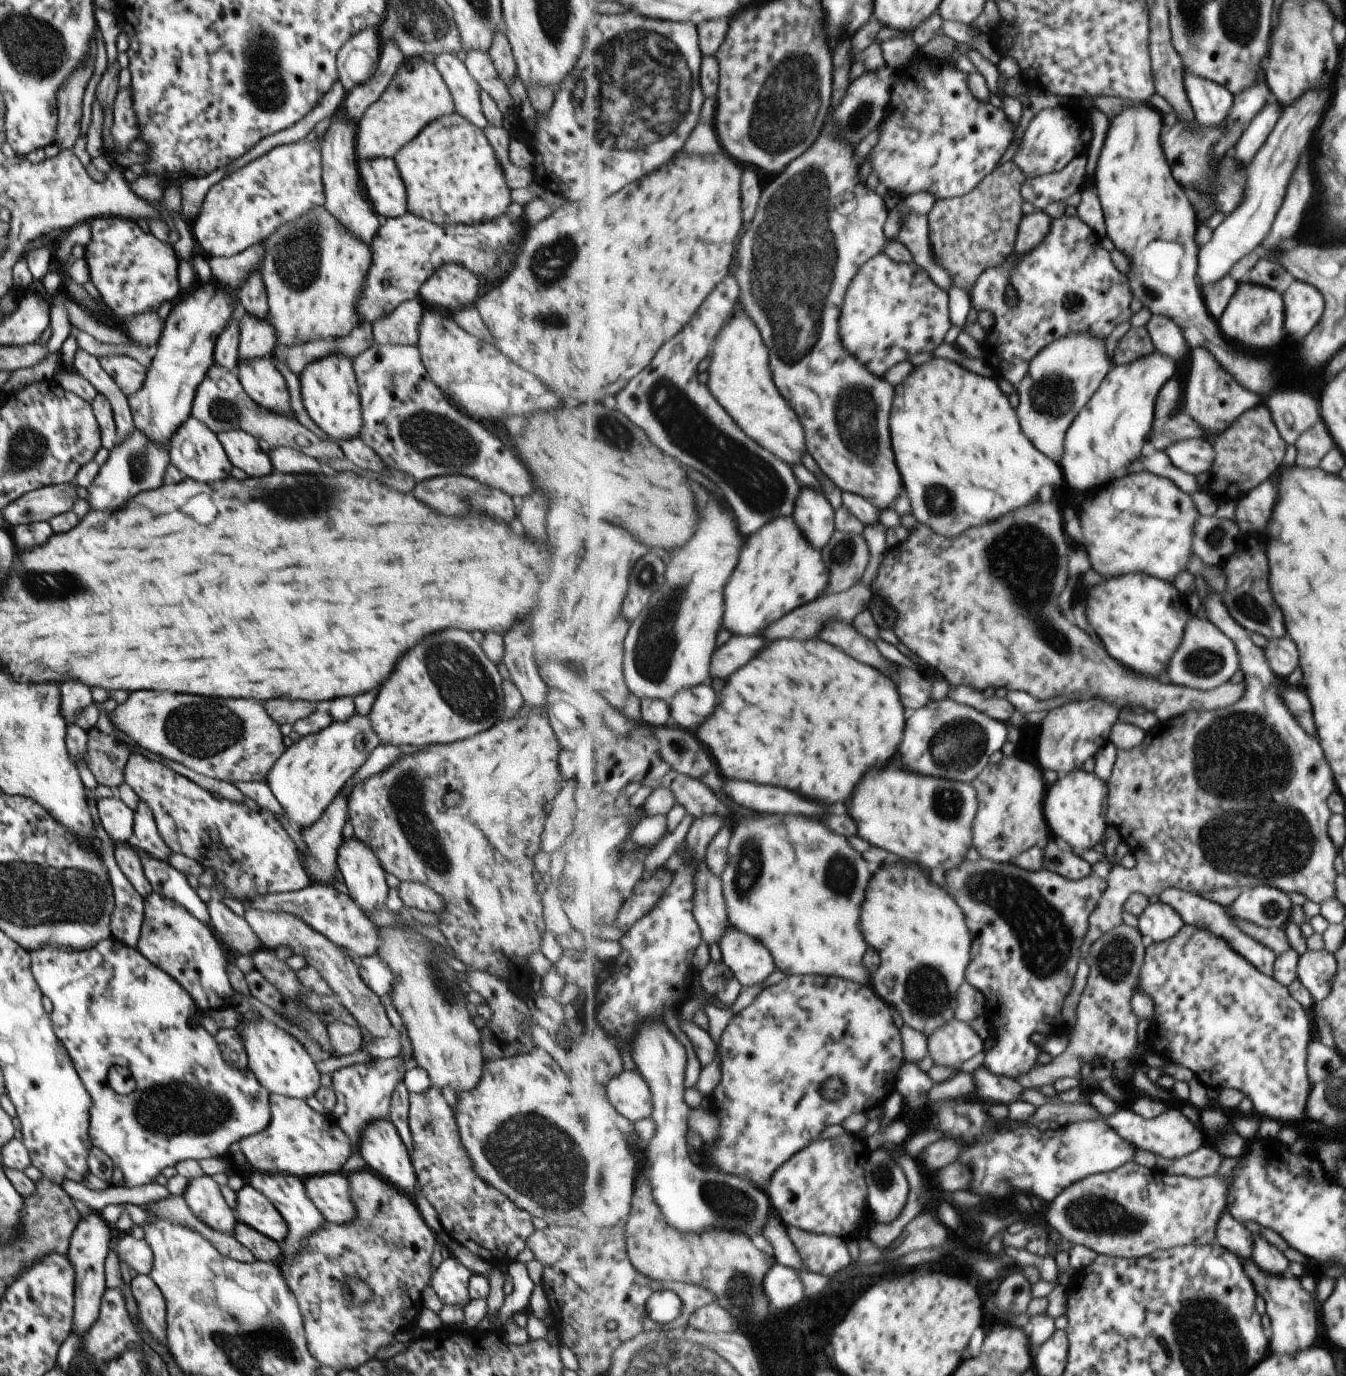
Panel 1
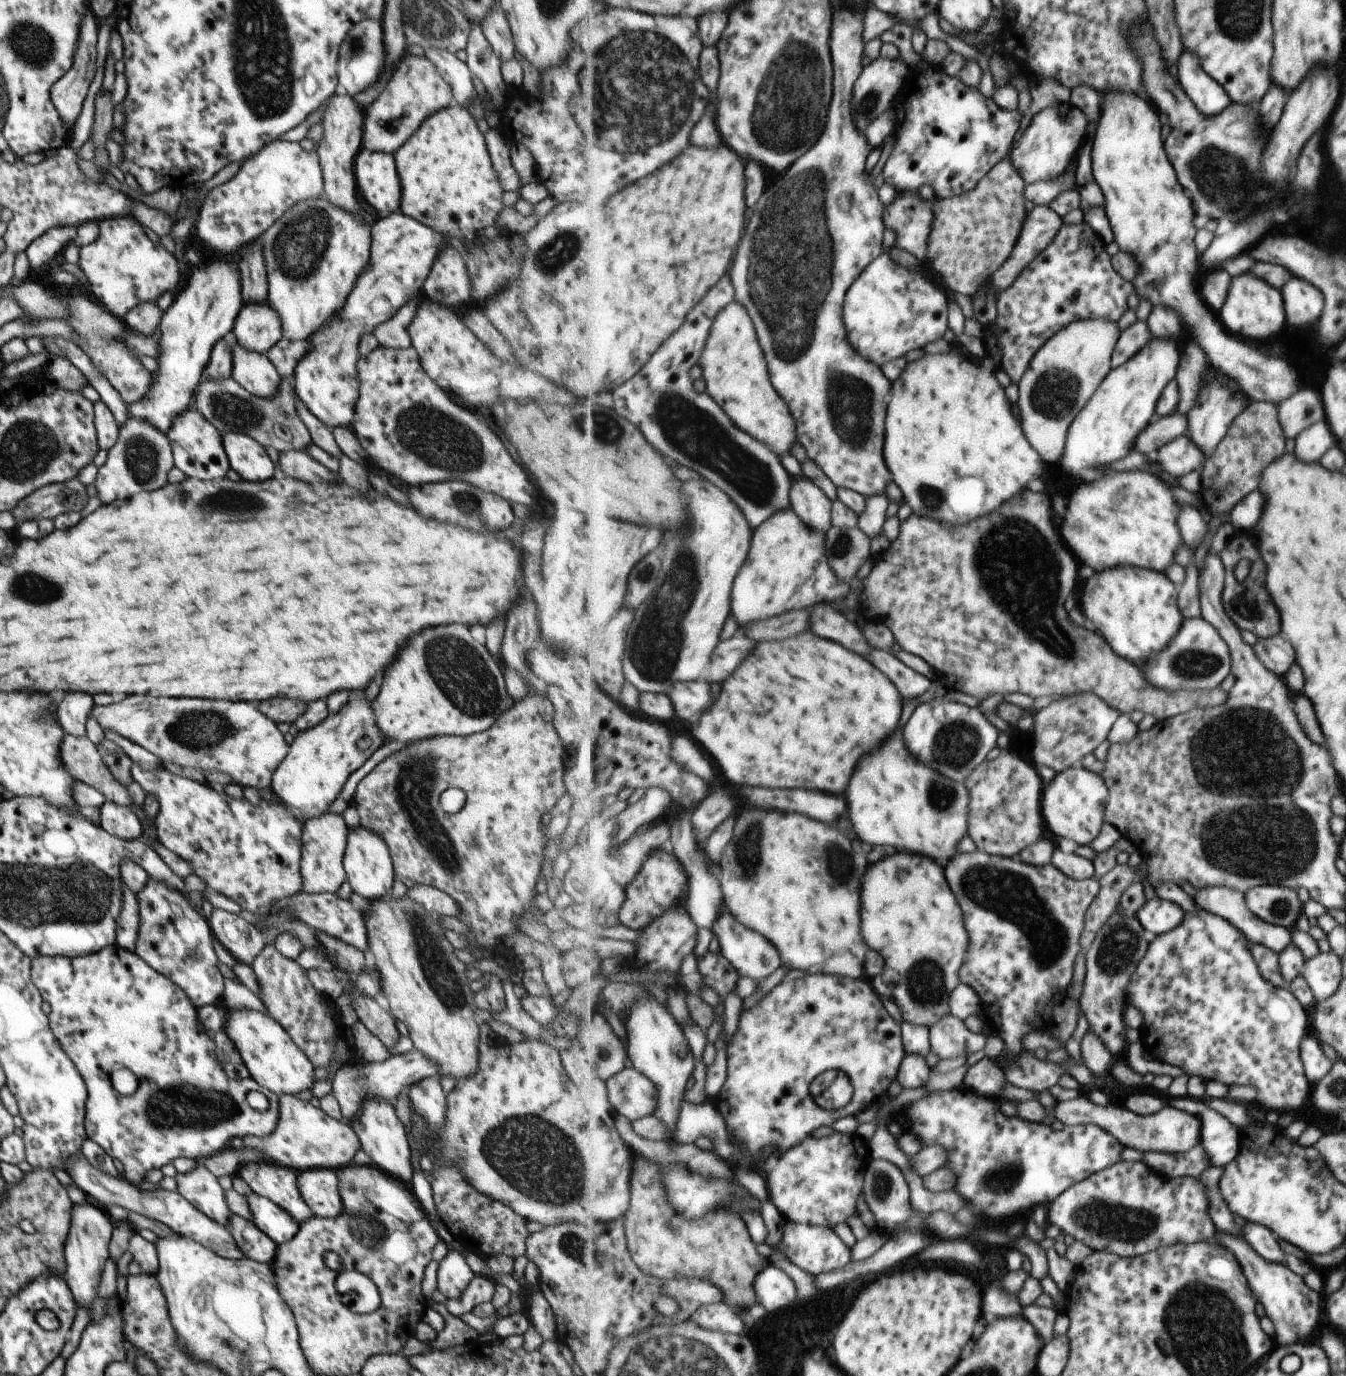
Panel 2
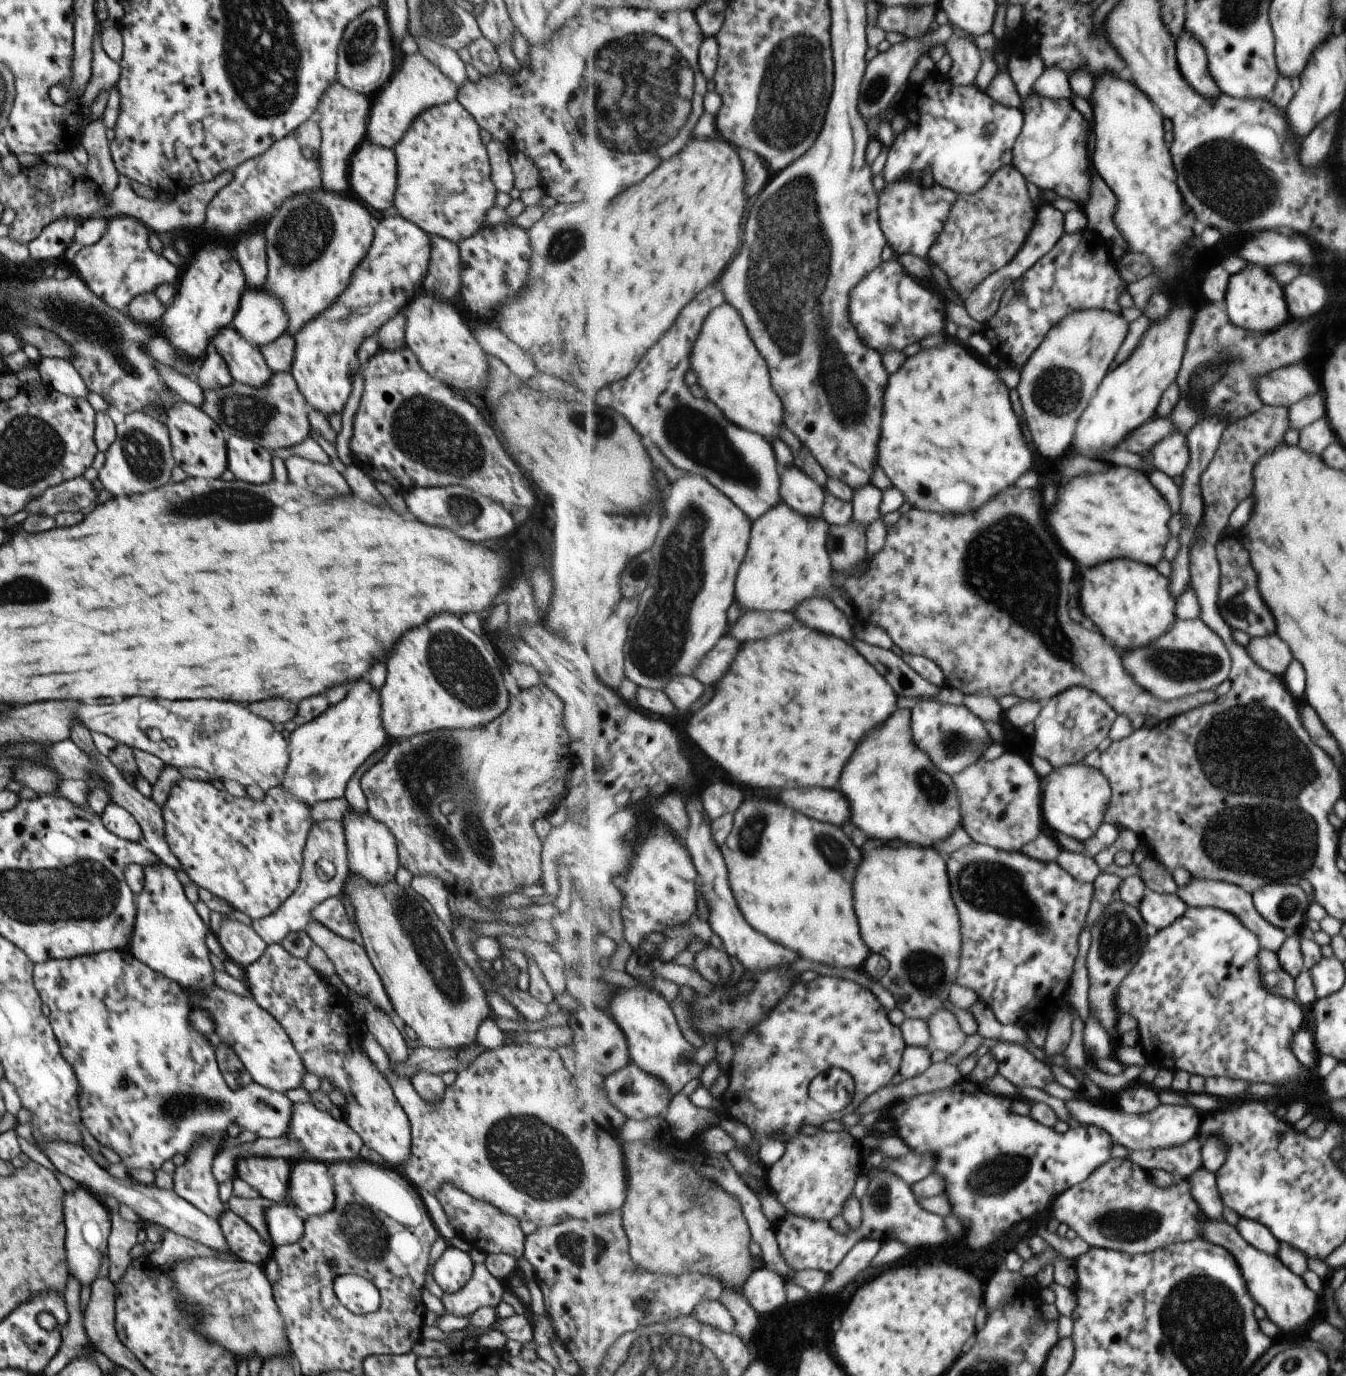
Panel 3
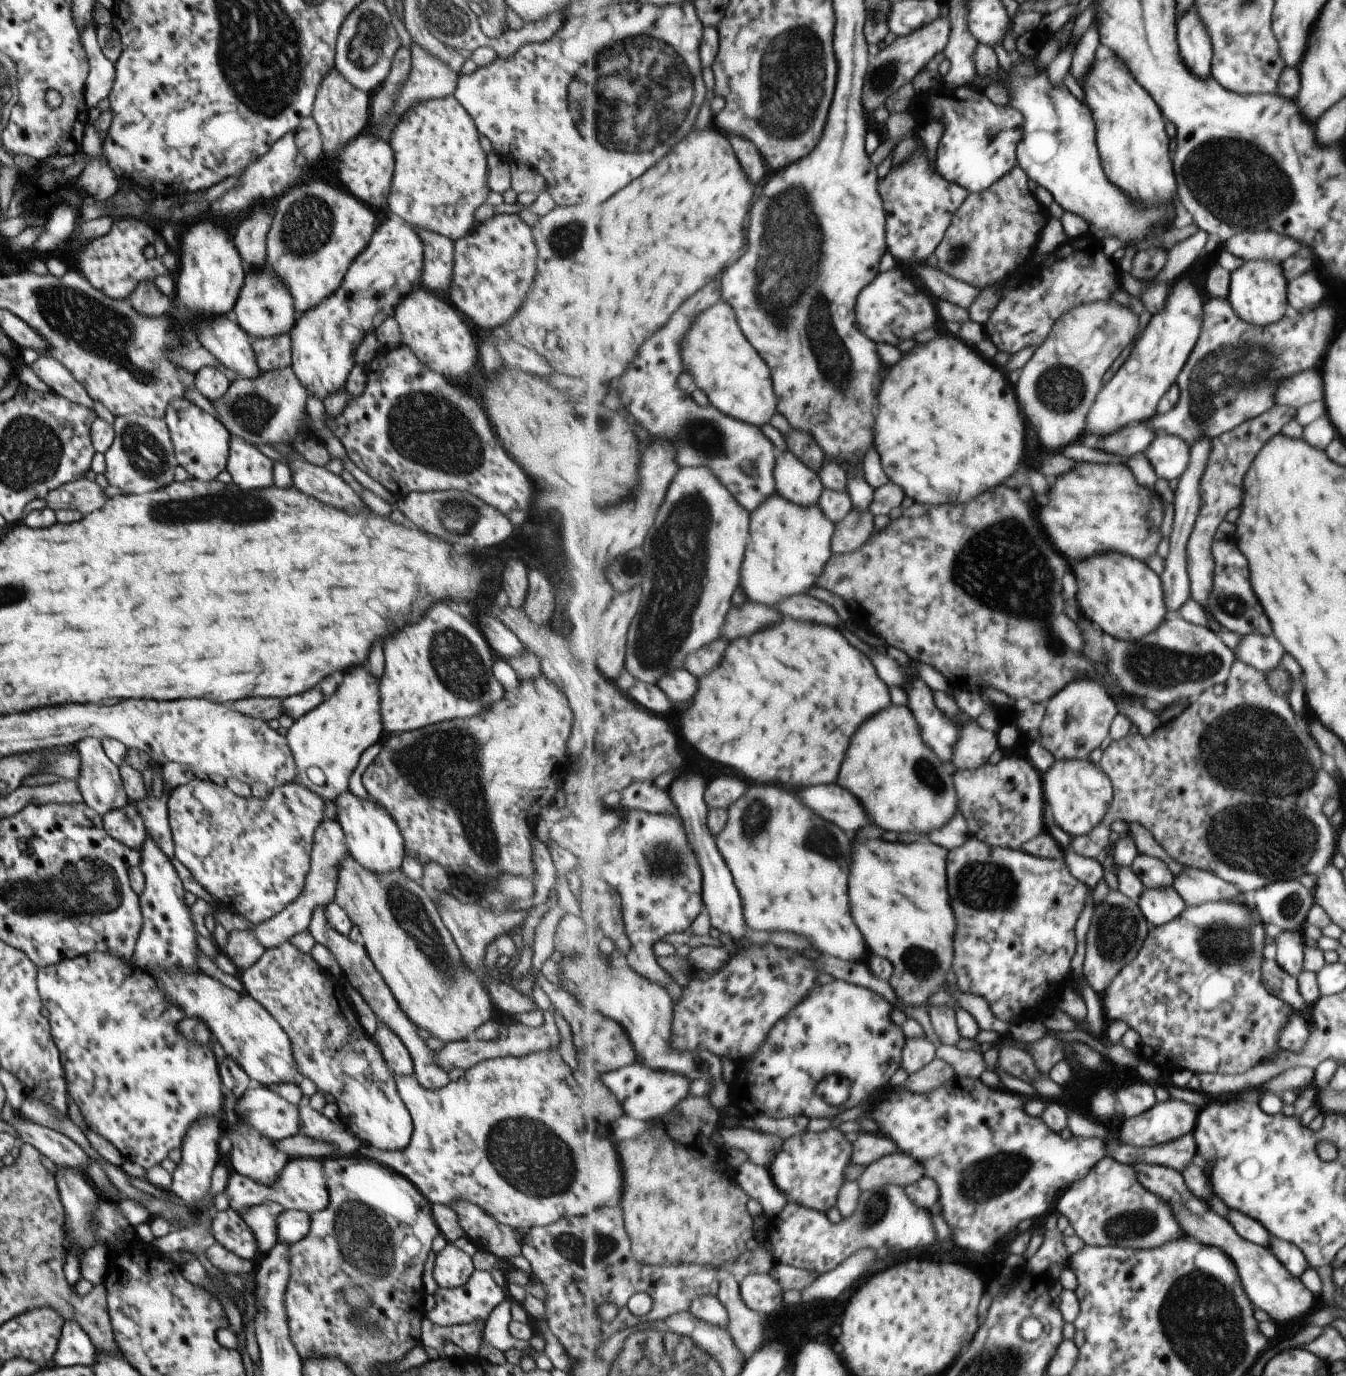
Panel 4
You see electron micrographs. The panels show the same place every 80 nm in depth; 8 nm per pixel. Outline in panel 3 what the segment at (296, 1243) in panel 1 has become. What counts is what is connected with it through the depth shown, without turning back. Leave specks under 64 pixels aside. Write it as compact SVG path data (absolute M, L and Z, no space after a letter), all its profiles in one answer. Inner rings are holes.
M237 1158L235 1162L236 1177L247 1182L258 1196L273 1202L274 1204L287 1205L293 1208L293 1202L289 1202L289 1170L291 1163L283 1158Z

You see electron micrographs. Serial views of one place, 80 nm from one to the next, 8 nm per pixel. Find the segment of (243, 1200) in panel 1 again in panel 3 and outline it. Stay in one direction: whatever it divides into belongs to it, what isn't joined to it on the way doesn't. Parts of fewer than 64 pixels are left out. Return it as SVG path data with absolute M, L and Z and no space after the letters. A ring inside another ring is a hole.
M273 1204L265 1212L265 1230L273 1247L292 1244L303 1234L303 1216L295 1207Z

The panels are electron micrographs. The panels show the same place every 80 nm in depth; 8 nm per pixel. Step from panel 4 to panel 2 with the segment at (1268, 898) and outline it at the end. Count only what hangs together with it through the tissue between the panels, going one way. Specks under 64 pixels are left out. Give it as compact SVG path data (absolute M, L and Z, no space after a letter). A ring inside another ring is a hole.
M1255 886L1245 892L1249 912L1267 924L1291 928L1301 912L1297 892L1283 886Z

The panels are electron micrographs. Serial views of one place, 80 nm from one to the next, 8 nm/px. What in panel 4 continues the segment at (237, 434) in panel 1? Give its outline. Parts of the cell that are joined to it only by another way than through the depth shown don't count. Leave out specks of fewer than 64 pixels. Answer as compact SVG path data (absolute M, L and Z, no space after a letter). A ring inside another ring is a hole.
M230 436L224 476L241 490L267 489L272 486L272 460L256 446L241 438Z

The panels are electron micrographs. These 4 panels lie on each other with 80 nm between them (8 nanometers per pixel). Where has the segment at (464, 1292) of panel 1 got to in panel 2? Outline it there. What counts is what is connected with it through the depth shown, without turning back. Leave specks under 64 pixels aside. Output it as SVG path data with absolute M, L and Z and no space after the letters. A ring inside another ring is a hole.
M449 1248L438 1264L436 1290L439 1290L446 1299L459 1298L459 1294L465 1290L469 1280L474 1276L465 1258L459 1252Z

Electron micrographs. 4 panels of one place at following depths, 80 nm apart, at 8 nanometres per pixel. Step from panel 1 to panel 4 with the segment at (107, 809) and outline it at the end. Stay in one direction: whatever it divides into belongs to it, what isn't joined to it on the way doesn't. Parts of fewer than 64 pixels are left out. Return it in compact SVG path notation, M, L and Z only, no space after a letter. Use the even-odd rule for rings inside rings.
M131 804L109 810L101 820L103 829L113 840L125 844L127 848L140 851L145 842L145 828L139 812L131 808Z

